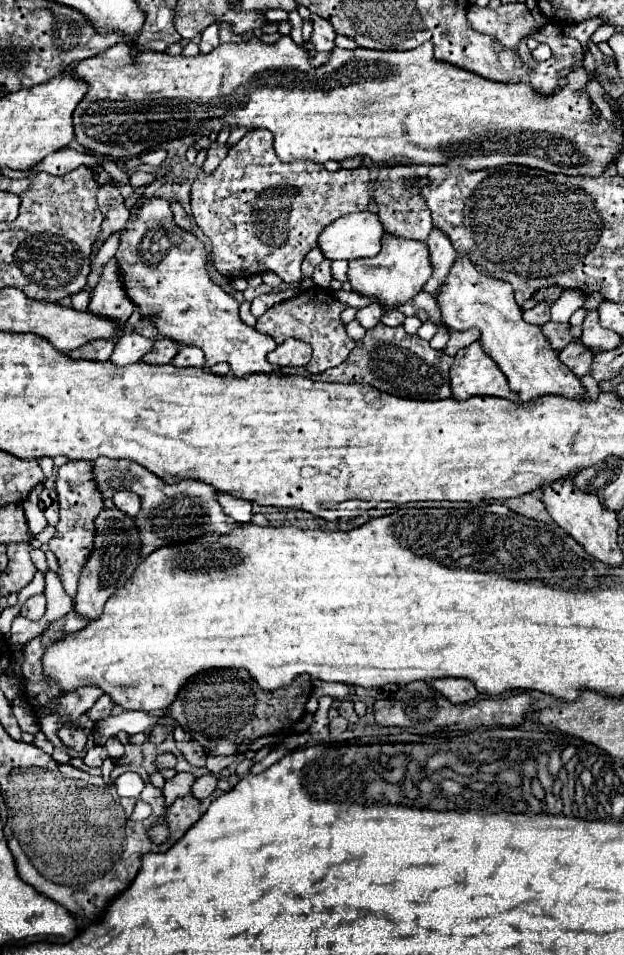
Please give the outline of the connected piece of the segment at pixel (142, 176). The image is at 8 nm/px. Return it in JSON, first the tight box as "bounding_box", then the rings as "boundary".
{"bounding_box":[130,172,156,187],"boundary":[[[136,172],[130,177],[130,185],[138,187],[140,185],[150,185],[156,180],[153,173]]]}

